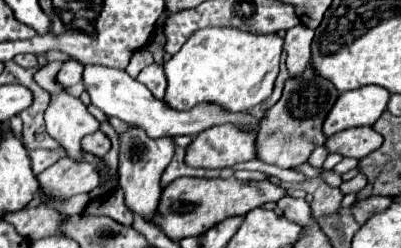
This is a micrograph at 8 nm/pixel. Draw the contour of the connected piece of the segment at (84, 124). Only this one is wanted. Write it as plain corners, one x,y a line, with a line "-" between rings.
51,61
51,63
47,63
45,67
41,67
41,69
37,71
35,81
37,81
45,91
49,91
49,95
51,95
51,103
49,103
49,107
47,107
47,111
45,111
45,123
47,123
49,135
51,135
53,139
57,139
57,141
61,143
61,147
67,149
67,153
69,153
71,159
79,161
79,159
81,159
81,143
79,143
79,141
81,141
85,135
95,133
95,131
99,129
99,121
87,111
87,107
81,103
81,99
69,95
67,89
57,81
57,73
59,73
61,67
63,67
63,61

